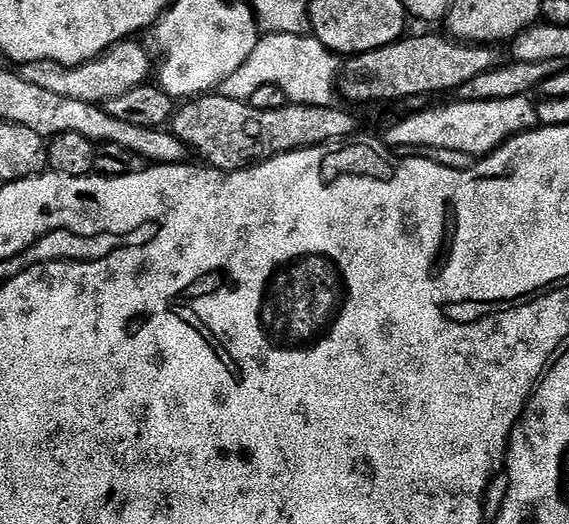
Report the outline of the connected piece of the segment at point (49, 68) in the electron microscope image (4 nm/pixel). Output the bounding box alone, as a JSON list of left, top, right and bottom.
[18,40,154,106]

